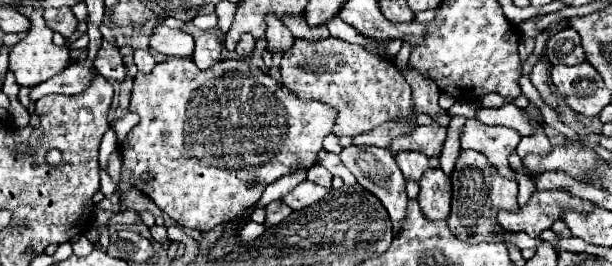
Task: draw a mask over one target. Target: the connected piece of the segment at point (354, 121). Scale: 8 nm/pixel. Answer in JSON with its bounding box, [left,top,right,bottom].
[280,36,414,136]

